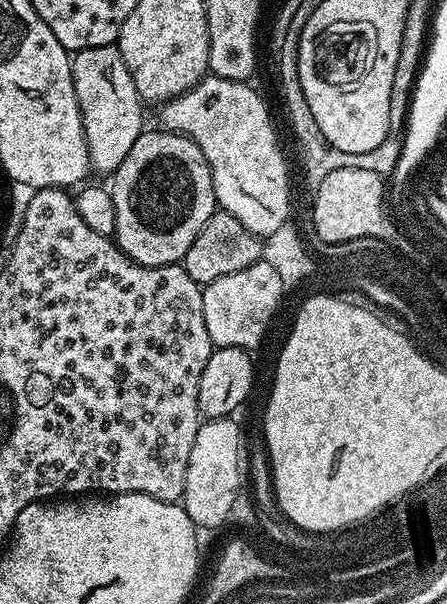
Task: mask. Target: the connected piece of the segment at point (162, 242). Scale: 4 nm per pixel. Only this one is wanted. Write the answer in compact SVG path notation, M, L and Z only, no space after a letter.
M146 128L134 140L134 148L126 152L126 160L118 164L111 175L110 189L114 200L114 224L116 232L114 241L122 253L130 260L143 266L174 266L186 256L190 244L194 244L194 236L202 232L206 220L216 213L218 203L214 192L214 180L210 172L210 164L185 134L167 128Z

